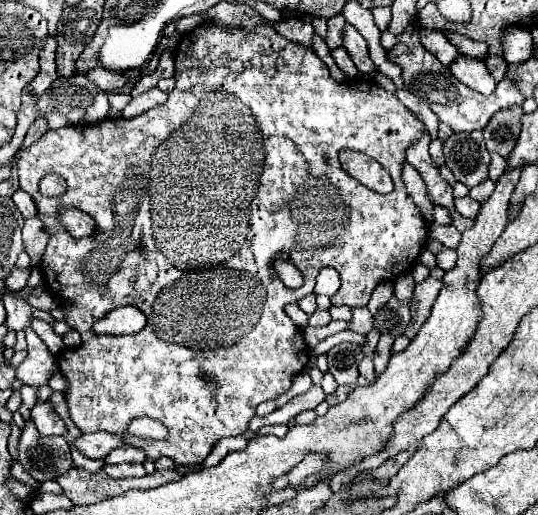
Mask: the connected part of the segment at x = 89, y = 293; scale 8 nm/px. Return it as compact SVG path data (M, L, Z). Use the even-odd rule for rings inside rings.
M204 23L200 29L180 37L174 61L176 87L168 93L166 103L134 119L104 119L86 127L66 125L44 133L34 145L18 153L18 177L20 189L32 195L38 217L50 231L50 241L40 261L44 285L62 299L66 323L82 333L80 349L64 349L58 355L60 373L68 381L64 397L70 419L82 433L108 431L118 435L126 433L134 417L146 415L158 419L166 425L168 439L126 437L126 445L142 449L148 461L164 455L178 465L190 465L202 463L218 439L244 433L248 421L256 415L256 405L286 393L292 385L292 377L308 365L310 353L302 331L284 313L284 307L312 293L318 271L322 267L334 267L340 273L342 285L332 297L332 305L364 307L378 283L392 281L414 267L420 249L428 241L428 223L422 219L418 205L414 205L400 179L406 161L404 153L420 139L424 125L394 93L384 91L374 81L350 79L338 83L312 49L282 37L276 31L276 23L262 23L254 29ZM222 93L234 93L234 97L254 113L254 125L258 125L262 149L266 149L262 173L258 173L258 189L254 189L250 213L246 213L246 241L242 241L238 253L230 253L230 257L222 253L222 261L198 259L184 263L182 259L162 257L158 245L154 245L154 233L150 233L150 193L118 193L118 189L122 189L122 181L126 181L134 169L154 165L154 153L166 143L170 133L188 127L186 121L194 117L194 109L212 105ZM344 149L360 151L376 159L390 171L394 191L390 195L378 195L348 175L338 159L338 153ZM46 173L66 177L68 187L64 195L40 195L38 181ZM58 205L86 211L96 221L94 233L72 239L56 223ZM278 253L288 253L290 261L302 271L304 285L300 289L284 287L272 271L272 261ZM124 305L134 305L146 315L148 325L140 333L122 337L90 333L96 319ZM202 375L212 379L216 387L208 387L200 379Z

